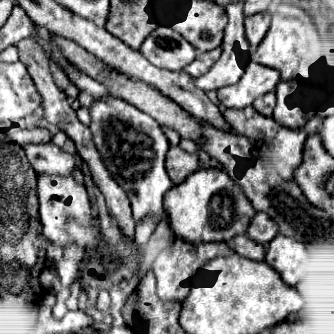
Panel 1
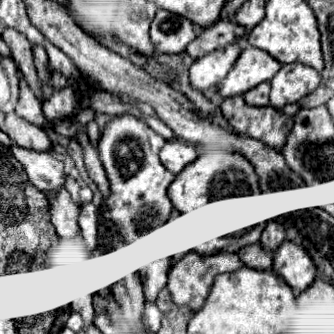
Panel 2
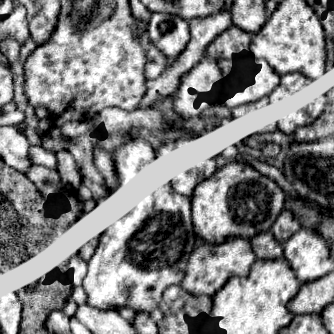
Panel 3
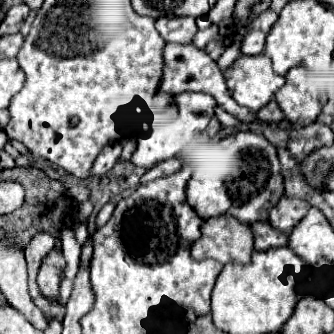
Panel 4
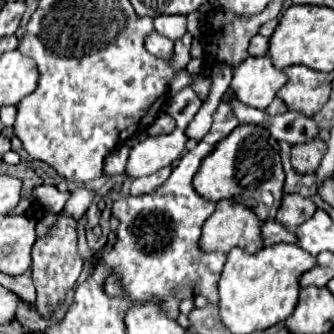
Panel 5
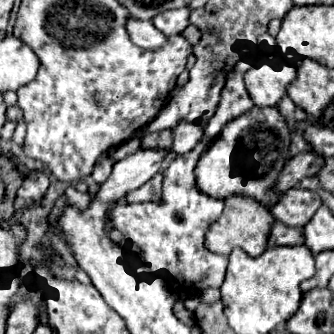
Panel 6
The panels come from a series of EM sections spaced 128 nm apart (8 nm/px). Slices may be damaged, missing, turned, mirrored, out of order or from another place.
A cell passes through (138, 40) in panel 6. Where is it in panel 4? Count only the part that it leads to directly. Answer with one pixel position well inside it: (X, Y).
(185, 69)

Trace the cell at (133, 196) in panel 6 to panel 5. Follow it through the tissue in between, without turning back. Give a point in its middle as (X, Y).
(147, 185)

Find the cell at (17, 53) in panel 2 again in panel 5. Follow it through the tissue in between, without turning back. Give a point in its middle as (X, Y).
(6, 44)

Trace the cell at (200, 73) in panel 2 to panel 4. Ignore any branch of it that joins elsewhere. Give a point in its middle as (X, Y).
(155, 145)

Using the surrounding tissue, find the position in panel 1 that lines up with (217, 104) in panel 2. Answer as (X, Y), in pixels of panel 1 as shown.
(223, 112)

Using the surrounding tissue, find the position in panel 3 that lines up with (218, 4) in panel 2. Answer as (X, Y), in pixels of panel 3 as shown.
(214, 10)

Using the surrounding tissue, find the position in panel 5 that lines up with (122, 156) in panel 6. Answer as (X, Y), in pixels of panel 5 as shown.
(124, 156)

